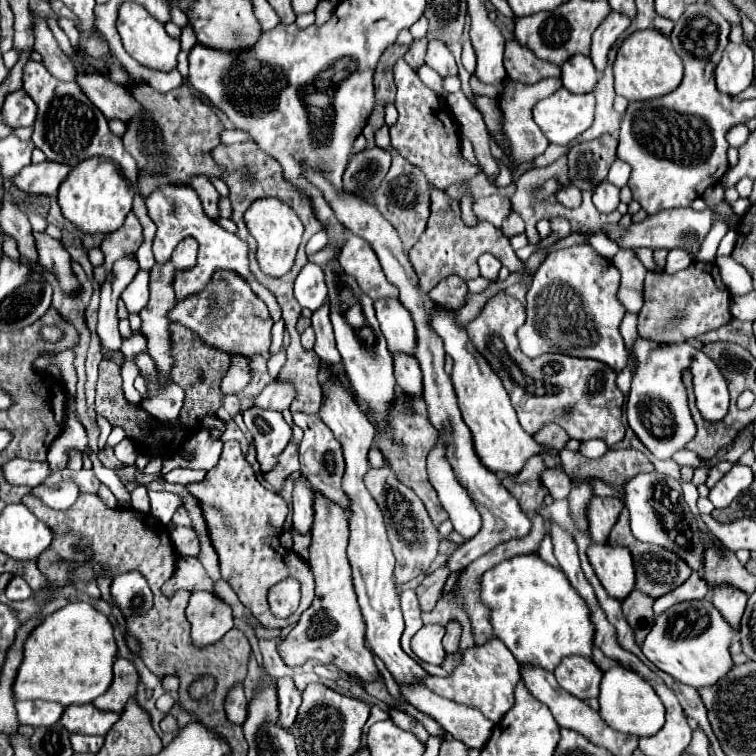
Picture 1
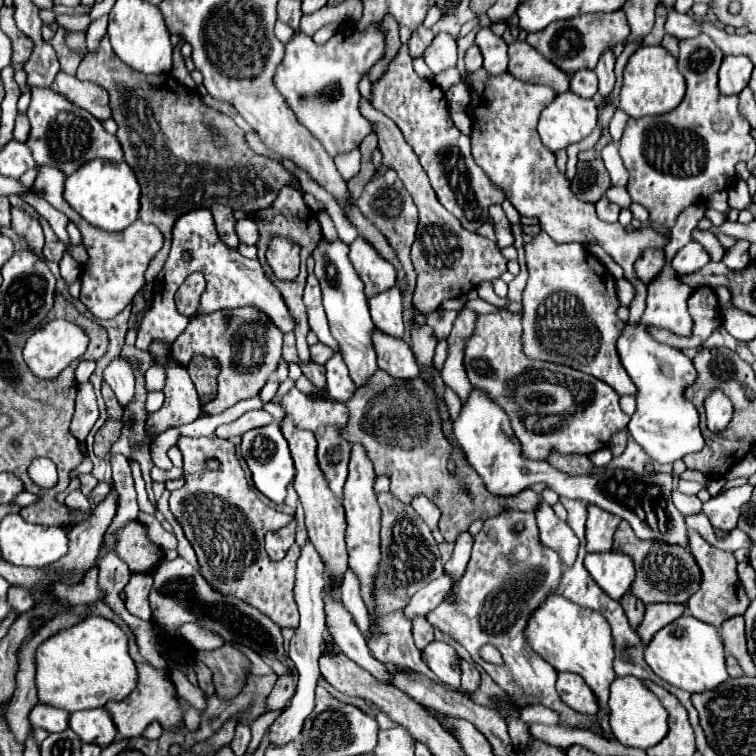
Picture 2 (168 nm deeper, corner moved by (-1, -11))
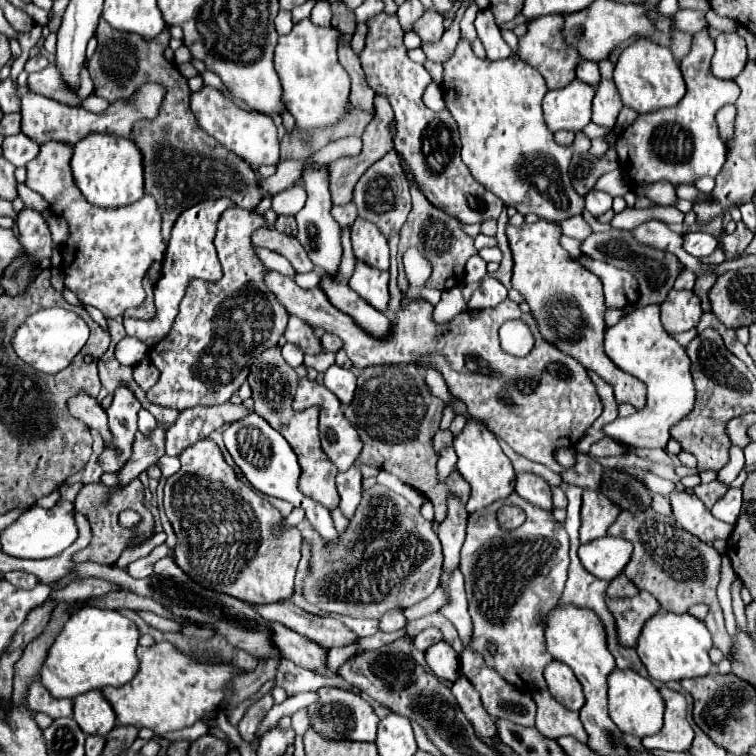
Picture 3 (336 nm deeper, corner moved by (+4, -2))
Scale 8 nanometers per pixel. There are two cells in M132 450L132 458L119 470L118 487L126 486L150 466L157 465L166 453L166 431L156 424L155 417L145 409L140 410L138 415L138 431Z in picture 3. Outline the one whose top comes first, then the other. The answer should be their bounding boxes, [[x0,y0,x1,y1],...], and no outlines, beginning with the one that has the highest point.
[[138,409,157,438],[118,425,166,487]]

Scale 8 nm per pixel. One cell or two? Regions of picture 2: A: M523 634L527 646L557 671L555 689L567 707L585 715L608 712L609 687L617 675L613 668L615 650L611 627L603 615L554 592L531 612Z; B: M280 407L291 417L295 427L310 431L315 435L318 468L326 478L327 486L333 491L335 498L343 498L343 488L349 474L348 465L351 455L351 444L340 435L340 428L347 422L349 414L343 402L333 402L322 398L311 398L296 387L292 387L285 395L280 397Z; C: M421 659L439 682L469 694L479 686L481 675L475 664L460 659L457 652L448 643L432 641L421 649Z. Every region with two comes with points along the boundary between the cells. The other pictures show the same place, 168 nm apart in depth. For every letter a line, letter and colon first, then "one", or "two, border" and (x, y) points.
A: two, border (558, 673), (562, 671), (576, 673), (591, 689), (602, 710)
B: one
C: two, border (459, 658), (460, 673), (459, 688)

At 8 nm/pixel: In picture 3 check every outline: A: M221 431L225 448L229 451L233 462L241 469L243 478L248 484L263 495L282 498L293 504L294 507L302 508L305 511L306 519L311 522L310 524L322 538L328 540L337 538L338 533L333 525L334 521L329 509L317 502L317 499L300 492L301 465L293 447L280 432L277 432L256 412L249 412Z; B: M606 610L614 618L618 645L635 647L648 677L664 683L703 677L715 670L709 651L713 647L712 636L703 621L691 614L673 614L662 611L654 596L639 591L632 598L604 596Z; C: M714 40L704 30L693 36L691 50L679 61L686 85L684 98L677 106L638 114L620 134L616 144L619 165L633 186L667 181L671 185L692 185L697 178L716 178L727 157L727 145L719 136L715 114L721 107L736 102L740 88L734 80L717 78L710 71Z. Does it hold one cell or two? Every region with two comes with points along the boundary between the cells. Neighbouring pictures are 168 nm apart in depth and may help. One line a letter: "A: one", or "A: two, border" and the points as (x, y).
A: one
B: two, border (661, 611), (657, 611), (642, 626), (634, 646)
C: one

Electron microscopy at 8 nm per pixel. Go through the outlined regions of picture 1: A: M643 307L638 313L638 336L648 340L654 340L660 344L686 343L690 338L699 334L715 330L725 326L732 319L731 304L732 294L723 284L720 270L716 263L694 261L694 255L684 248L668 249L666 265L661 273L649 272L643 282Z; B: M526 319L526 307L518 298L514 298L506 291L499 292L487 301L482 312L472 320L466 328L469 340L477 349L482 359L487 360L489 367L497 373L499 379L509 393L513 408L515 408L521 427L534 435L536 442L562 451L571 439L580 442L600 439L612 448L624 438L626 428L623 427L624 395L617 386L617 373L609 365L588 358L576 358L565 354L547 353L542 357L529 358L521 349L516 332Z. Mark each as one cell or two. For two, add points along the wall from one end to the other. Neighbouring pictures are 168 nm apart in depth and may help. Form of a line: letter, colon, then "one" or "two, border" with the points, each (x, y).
A: two, border (693, 260), (688, 266), (675, 273), (663, 271)
B: two, border (533, 434), (547, 423), (553, 422), (571, 438)

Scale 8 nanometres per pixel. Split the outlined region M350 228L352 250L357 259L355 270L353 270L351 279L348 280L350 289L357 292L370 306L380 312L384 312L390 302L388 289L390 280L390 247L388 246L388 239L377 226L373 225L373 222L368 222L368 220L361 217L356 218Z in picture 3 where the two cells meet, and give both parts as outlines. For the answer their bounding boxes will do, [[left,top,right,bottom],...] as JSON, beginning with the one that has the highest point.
[[350,218,390,271],[348,259,390,312]]

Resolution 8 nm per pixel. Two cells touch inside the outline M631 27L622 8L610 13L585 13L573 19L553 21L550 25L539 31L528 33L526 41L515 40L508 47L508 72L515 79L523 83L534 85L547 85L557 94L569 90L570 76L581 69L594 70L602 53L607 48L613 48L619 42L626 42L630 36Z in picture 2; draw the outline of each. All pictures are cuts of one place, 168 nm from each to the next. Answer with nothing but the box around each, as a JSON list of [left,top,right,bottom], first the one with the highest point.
[[526,8,631,76],[508,40,570,94]]

